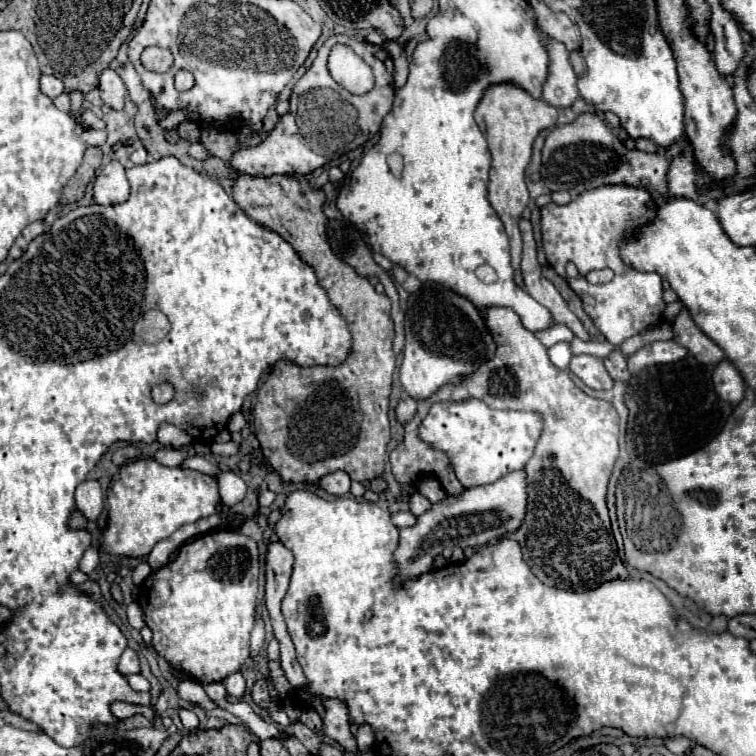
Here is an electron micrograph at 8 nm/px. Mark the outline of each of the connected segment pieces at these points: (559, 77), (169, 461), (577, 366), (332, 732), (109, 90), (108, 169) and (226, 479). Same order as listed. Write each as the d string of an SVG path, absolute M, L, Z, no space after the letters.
M540 27L538 33L544 37L544 47L550 57L542 99L554 107L570 107L574 99L578 99L578 87L576 87L576 73L568 61L568 49L564 43L542 33Z
M163 448L156 452L154 459L167 467L181 466L186 458L194 456L195 451L190 448L186 452L176 449Z
M574 355L570 361L570 371L574 371L592 389L610 389L614 383L604 369L602 359L592 355Z
M322 697L324 715L322 715L322 733L336 741L346 751L358 751L356 737L350 731L350 717L348 717L348 705L340 699Z
M112 69L102 71L98 89L100 89L100 97L102 97L102 101L104 101L106 105L110 105L110 107L116 109L116 111L120 111L120 109L124 107L126 87L124 87L124 83L122 83L122 79L118 77L116 71L112 71Z
M110 161L94 181L94 201L98 205L118 205L130 195L126 171L118 161Z
M222 471L218 475L218 483L220 483L220 497L222 497L224 505L234 505L244 499L246 483L242 481L240 475L236 475L232 471Z

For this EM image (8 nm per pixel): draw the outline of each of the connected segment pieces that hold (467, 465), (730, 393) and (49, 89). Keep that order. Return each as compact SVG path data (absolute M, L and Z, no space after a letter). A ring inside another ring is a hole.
M482 401L464 403L434 403L420 425L420 437L450 453L456 477L464 487L478 487L498 481L510 471L522 469L534 453L542 417L526 411L496 411Z
M724 359L722 363L718 363L718 367L712 373L712 383L714 383L714 391L718 393L720 399L738 405L744 397L744 379L738 373L738 369Z
M42 75L42 79L40 79L40 89L42 89L42 93L46 93L48 97L58 97L60 93L64 93L64 83L58 79L58 77L54 77L54 75Z

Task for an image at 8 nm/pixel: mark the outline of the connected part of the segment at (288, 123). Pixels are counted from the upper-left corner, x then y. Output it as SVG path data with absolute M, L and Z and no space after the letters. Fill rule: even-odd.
M332 35L318 49L318 57L314 59L312 67L295 84L290 97L290 111L280 117L276 127L268 133L268 137L262 143L258 143L256 147L236 151L230 159L230 167L236 169L238 173L246 173L252 177L270 177L270 175L300 177L300 175L308 175L308 173L316 171L318 167L326 165L326 161L330 163L330 159L336 159L356 147L364 145L380 129L382 119L392 109L392 99L394 99L392 75L394 75L392 59L382 47L370 45L366 41L358 43L358 41L350 39L348 35ZM336 43L350 45L350 49L354 49L354 53L358 53L372 67L374 89L370 89L370 93L364 93L362 97L346 93L346 89L342 89L330 77L330 73L326 73L326 57ZM314 88L322 89L318 89L318 93L314 93ZM294 97L298 97L298 99L294 101Z

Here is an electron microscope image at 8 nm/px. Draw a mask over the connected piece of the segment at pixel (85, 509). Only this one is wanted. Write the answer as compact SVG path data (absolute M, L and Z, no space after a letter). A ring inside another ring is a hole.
M84 481L78 485L76 507L86 519L90 519L90 521L98 519L102 507L104 507L104 497L102 497L102 489L100 489L98 481Z

